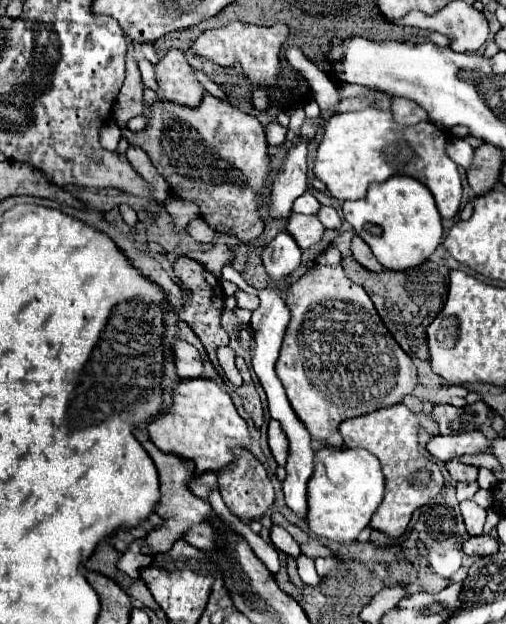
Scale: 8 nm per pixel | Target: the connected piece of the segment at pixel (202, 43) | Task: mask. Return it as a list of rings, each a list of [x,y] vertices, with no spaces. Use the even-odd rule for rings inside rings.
[[[235,21],[235,23],[229,23],[219,29],[203,31],[191,45],[191,53],[201,59],[219,63],[223,67],[241,63],[247,79],[251,79],[259,85],[273,85],[277,81],[277,73],[279,73],[279,47],[285,43],[287,35],[289,35],[289,29],[285,25],[259,27],[259,25],[243,25],[243,23]]]

